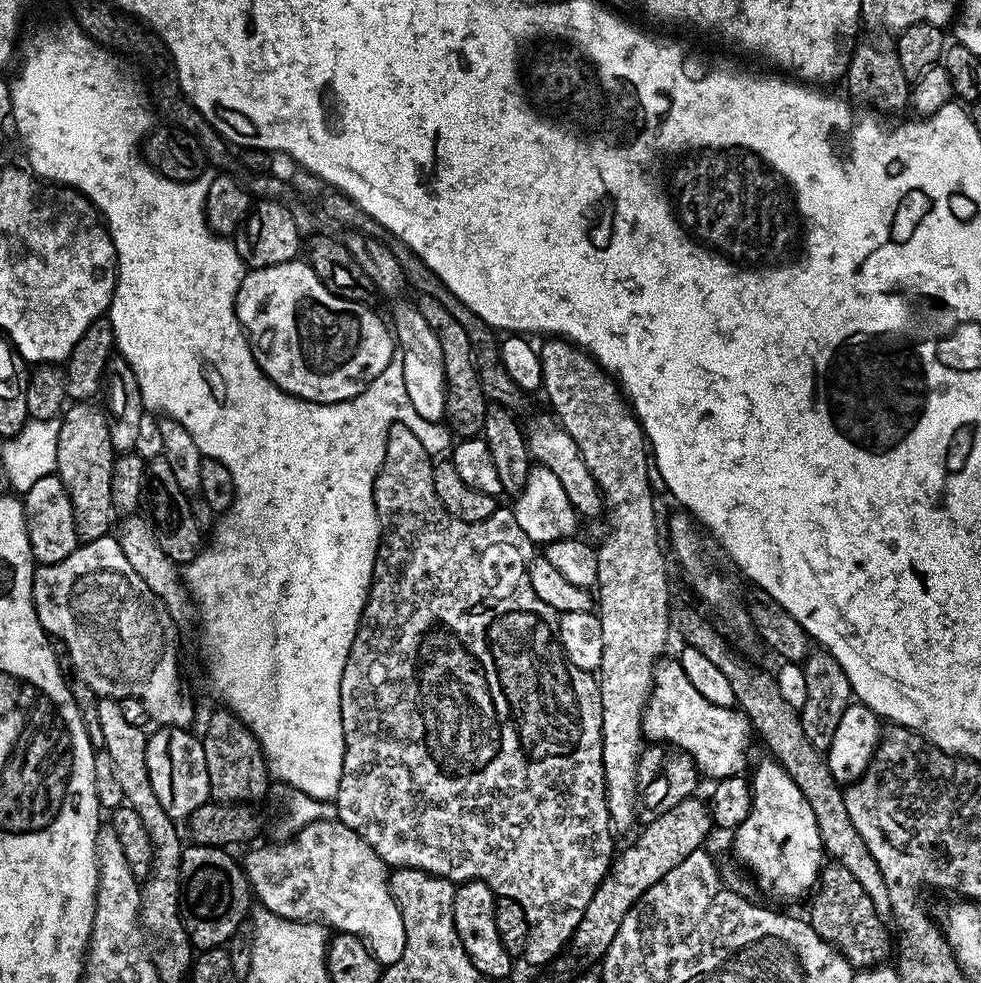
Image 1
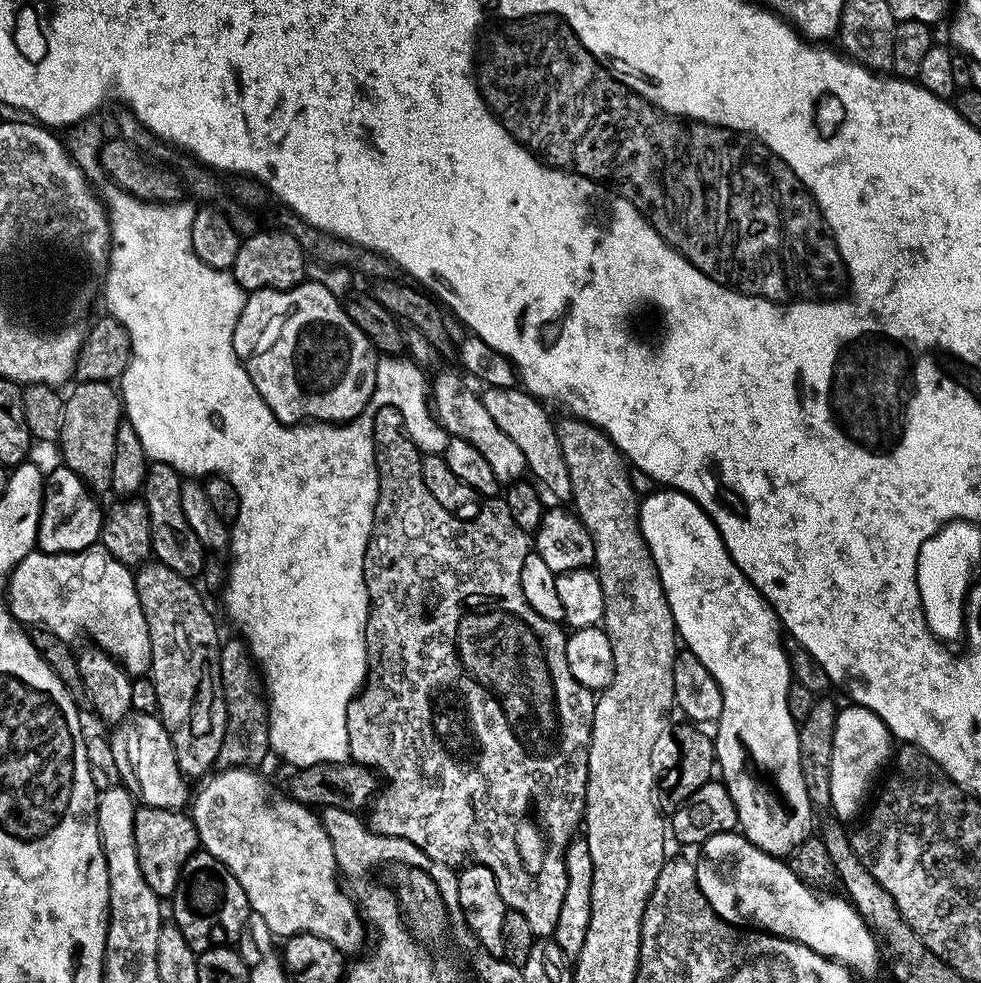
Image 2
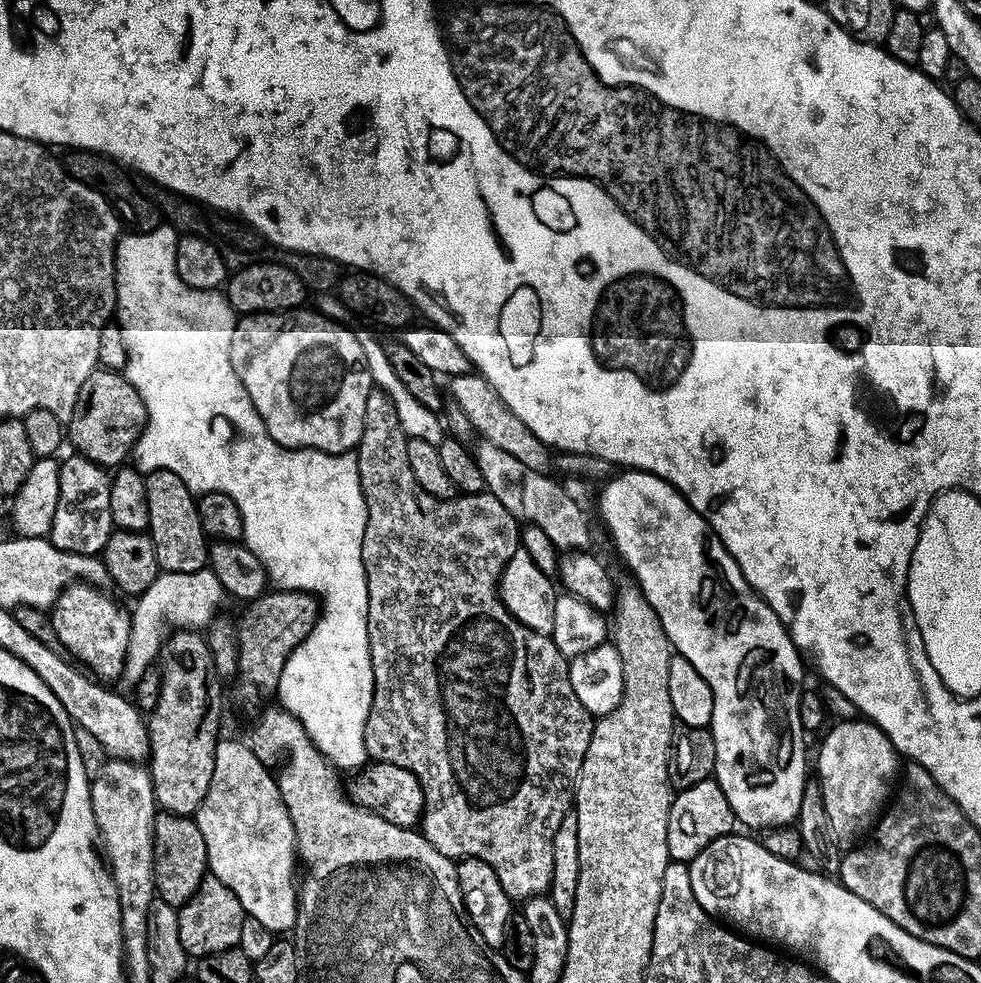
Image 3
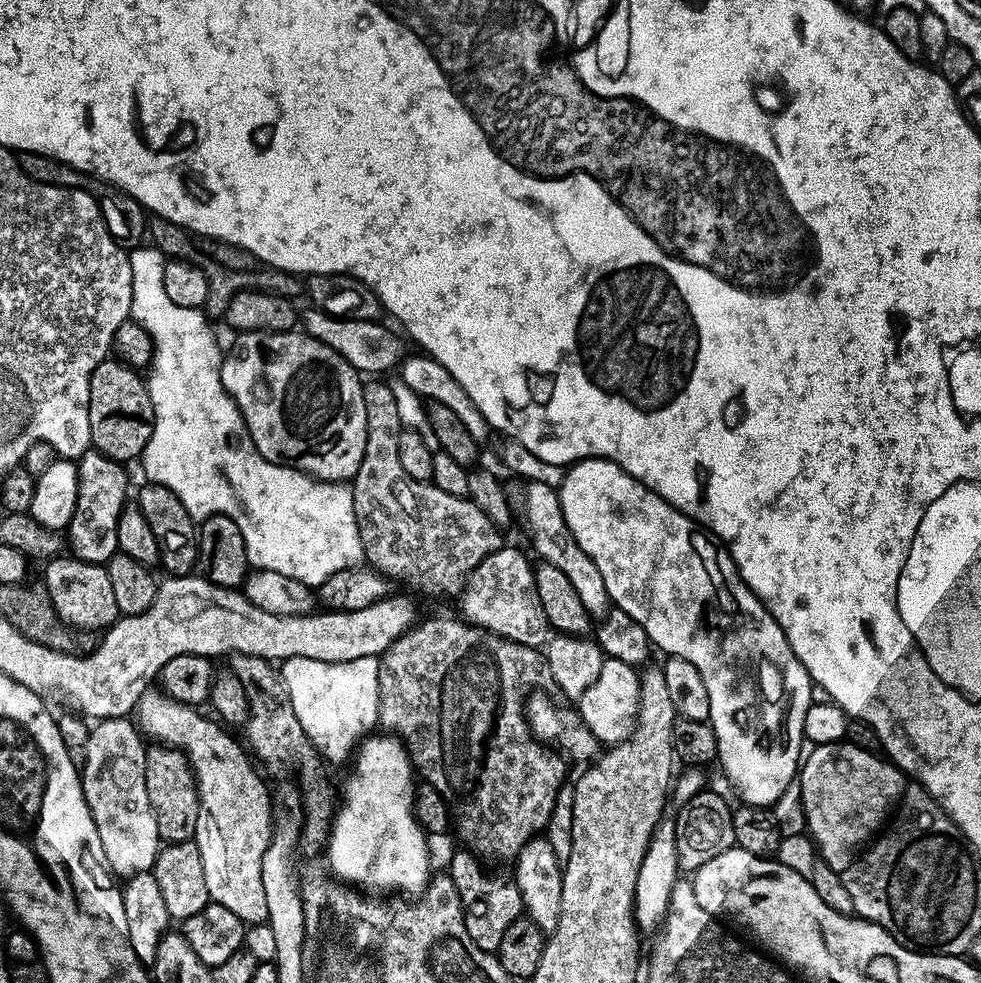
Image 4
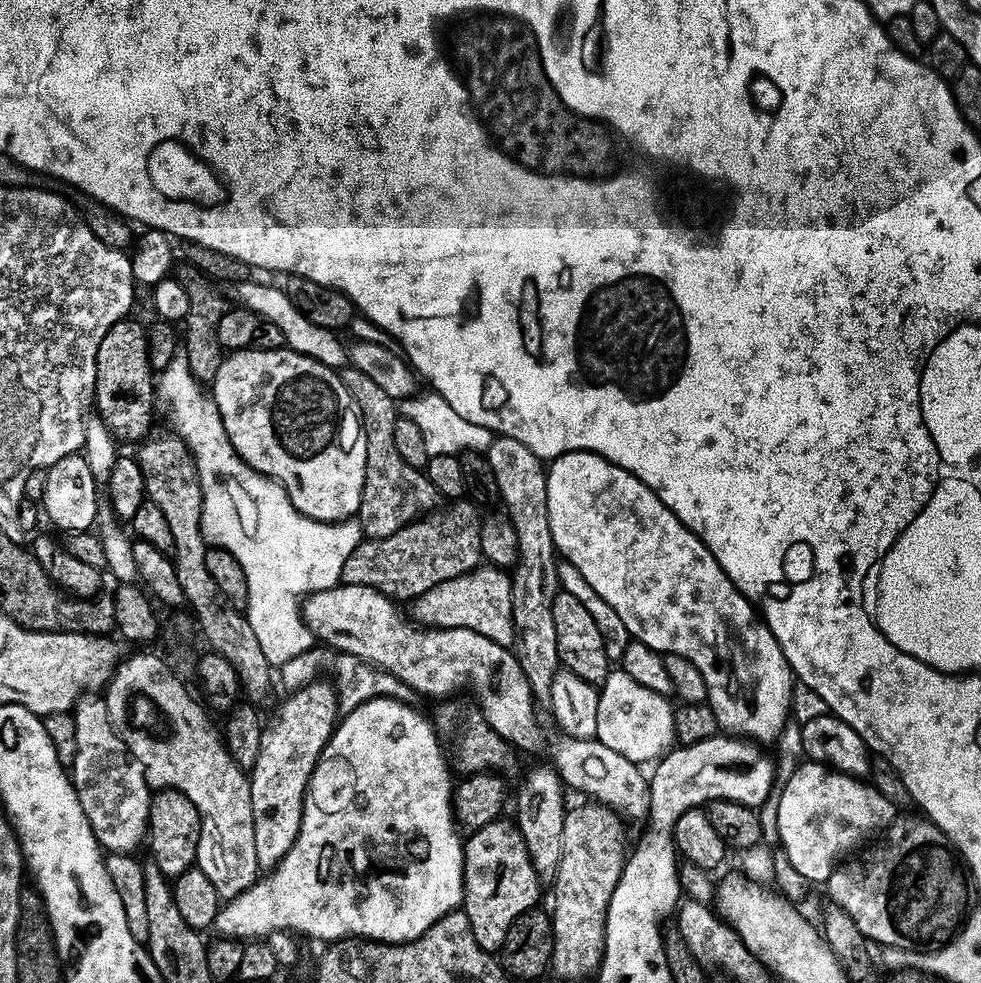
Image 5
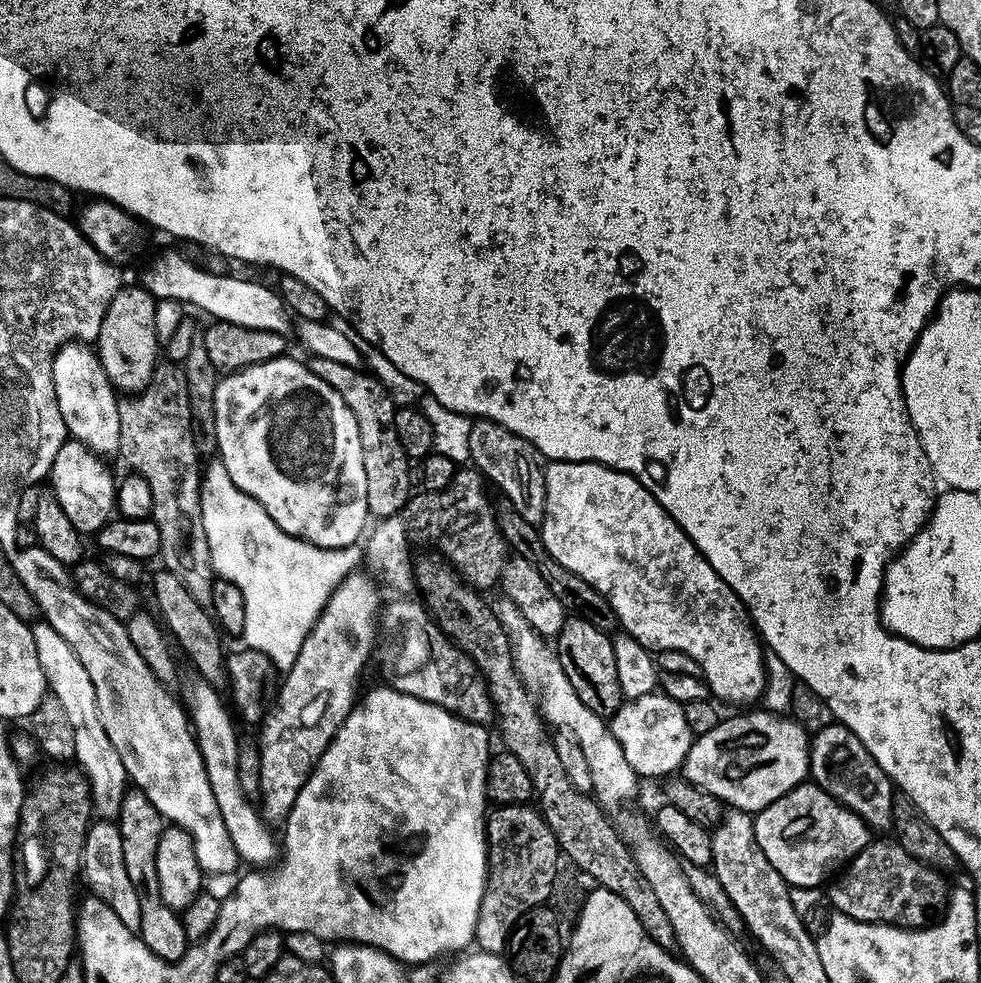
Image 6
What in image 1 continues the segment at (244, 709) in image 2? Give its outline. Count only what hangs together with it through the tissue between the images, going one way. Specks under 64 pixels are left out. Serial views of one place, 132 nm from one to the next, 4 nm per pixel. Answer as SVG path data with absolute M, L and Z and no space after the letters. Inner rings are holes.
M227 707L220 709L208 720L202 731L206 774L210 778L208 787L211 799L222 804L237 802L259 802L268 792L270 773L268 760L264 757L258 738L248 729L234 712Z

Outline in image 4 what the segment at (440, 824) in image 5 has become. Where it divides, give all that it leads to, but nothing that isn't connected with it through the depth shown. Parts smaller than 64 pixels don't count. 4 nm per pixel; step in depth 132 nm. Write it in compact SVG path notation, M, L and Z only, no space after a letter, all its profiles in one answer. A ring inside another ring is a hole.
M391 734L376 735L365 736L354 753L344 801L339 801L330 824L326 856L328 852L331 875L345 885L372 894L400 891L415 898L427 888L434 869L428 857L429 837L414 811L414 769L403 740Z

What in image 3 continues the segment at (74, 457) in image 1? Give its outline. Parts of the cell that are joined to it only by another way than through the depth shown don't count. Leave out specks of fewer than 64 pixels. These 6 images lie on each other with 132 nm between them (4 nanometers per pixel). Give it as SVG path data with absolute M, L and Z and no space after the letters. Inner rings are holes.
M100 366L86 378L86 382L82 382L76 409L66 424L66 436L79 455L93 460L105 470L112 470L123 465L127 456L129 459L147 422L146 406L127 375Z

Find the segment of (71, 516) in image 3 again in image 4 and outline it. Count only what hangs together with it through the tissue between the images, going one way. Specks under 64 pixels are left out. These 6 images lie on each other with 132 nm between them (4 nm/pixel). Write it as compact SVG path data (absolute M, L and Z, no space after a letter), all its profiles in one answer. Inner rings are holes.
M89 450L78 457L78 502L74 506L74 518L66 529L66 540L71 555L91 564L107 565L109 558L118 551L118 518L126 507L128 496L128 472L119 460L111 460L106 454Z

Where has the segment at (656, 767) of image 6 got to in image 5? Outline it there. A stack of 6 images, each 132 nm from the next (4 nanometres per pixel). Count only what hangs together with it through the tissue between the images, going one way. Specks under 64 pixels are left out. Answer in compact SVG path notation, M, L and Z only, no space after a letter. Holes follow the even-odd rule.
M622 670L609 671L598 691L598 730L595 739L610 746L610 750L617 754L622 754L622 758L641 766L647 765L647 760L659 760L673 747L676 739L674 704L669 697L654 694L654 690L646 690L646 686L638 686L638 682Z

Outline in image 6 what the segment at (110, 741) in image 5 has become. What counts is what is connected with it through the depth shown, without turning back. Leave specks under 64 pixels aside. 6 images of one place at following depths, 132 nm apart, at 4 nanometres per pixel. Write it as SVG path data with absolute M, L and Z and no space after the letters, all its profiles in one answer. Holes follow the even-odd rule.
M43 622L36 623L31 625L31 630L36 643L38 662L42 666L42 674L48 680L51 695L56 696L58 702L62 702L62 707L66 709L66 718L70 718L70 726L74 730L74 760L88 779L93 809L104 818L119 817L122 798L130 781L126 766L122 766L122 758L118 750L114 750L114 742L110 742L100 721L94 682L90 682L90 674L86 674L86 666L82 666L82 658L74 654L70 642L66 642L66 638L62 638L62 634L54 630L54 626Z

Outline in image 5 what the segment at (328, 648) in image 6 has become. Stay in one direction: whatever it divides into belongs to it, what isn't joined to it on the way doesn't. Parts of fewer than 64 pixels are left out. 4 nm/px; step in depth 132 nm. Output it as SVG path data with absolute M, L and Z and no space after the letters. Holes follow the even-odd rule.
M317 678L310 684L289 691L288 697L280 704L276 717L267 721L261 734L261 749L258 750L257 761L250 771L250 806L254 814L254 854L256 867L260 870L271 870L286 858L290 846L298 838L298 830L302 826L302 810L304 795L312 777L312 771L320 761L320 751L328 745L332 730L338 723L338 701L335 687L323 678Z

